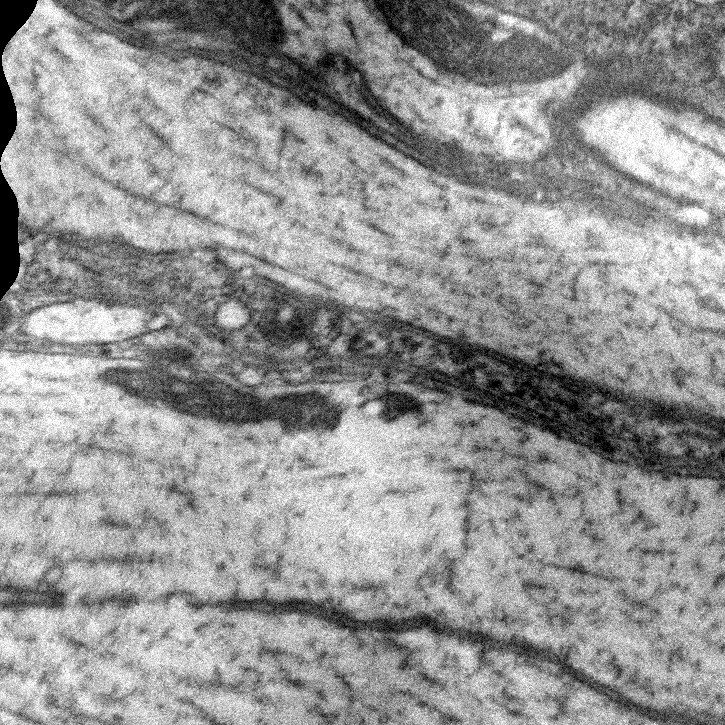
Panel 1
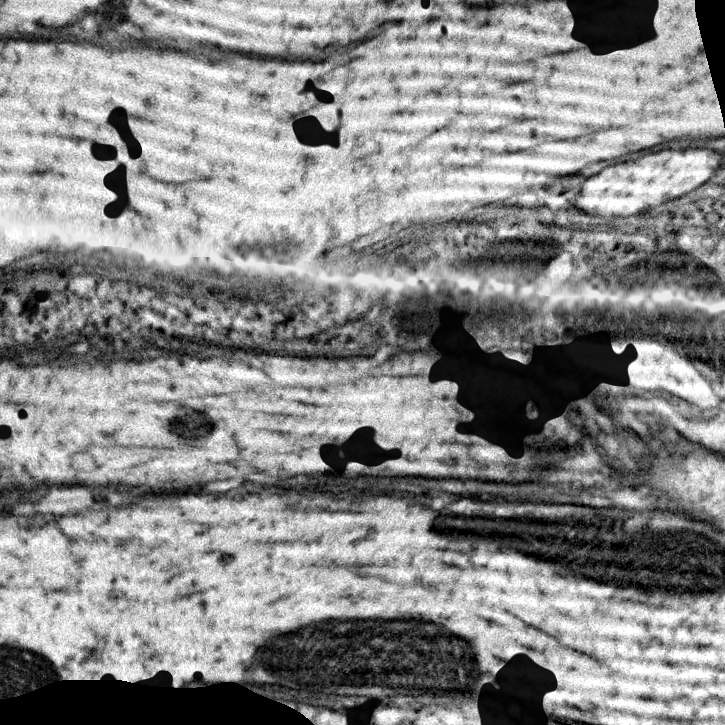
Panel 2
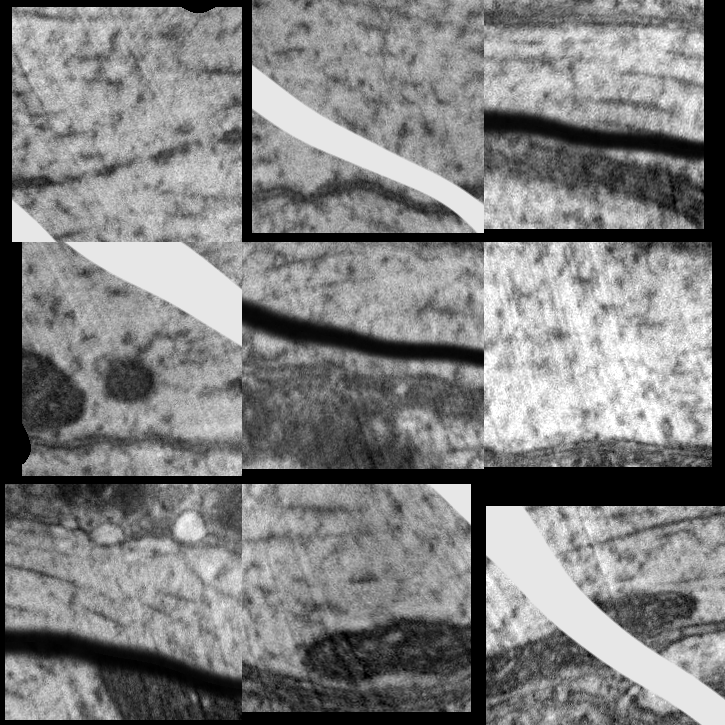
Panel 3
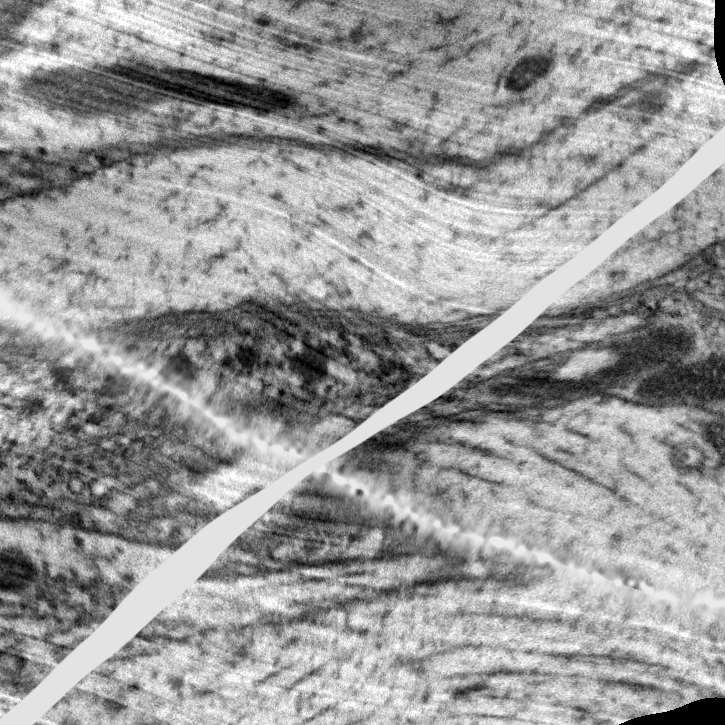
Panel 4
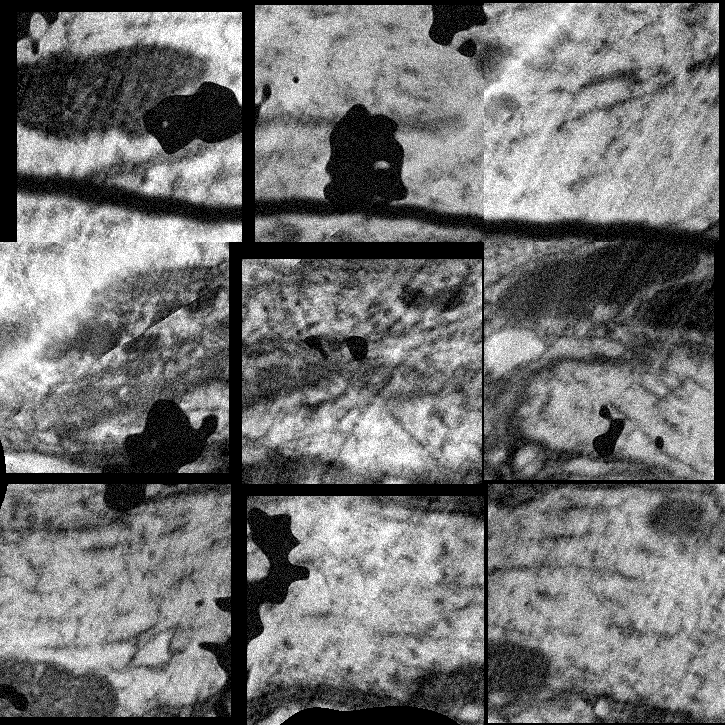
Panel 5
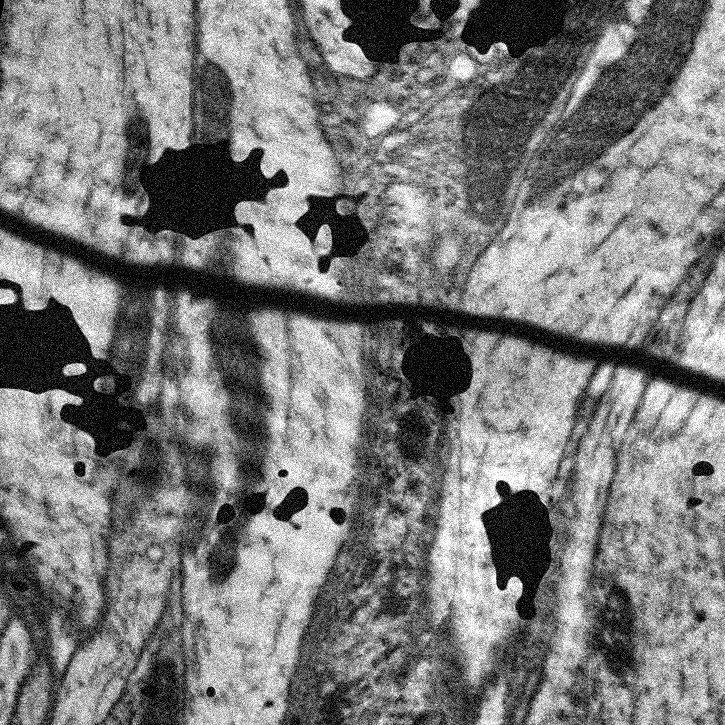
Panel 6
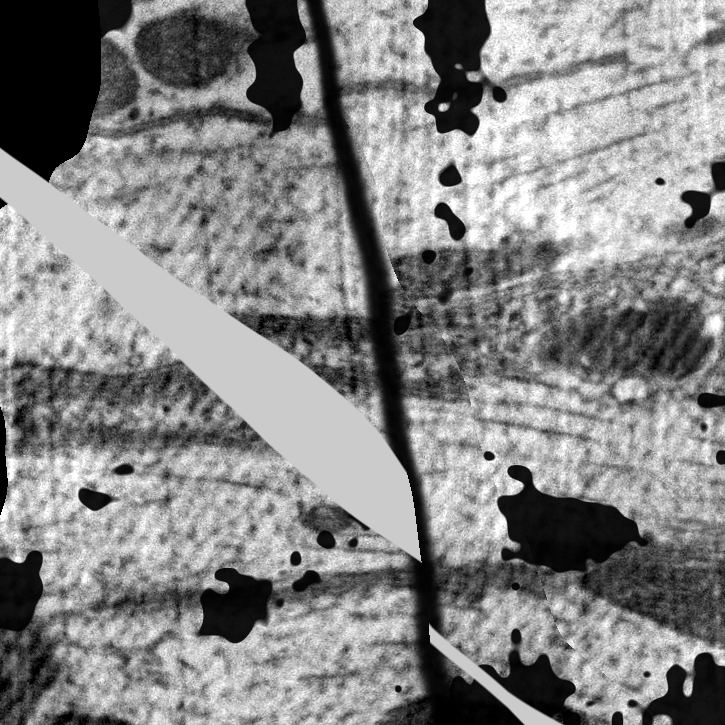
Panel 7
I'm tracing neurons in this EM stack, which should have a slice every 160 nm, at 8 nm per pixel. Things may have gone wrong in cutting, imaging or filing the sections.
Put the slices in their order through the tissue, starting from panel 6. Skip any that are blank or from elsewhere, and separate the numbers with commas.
6, 4, 5, 2, 7, 3, 1

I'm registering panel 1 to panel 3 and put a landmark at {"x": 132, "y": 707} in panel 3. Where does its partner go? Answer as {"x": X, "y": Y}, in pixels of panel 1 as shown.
{"x": 267, "y": 12}

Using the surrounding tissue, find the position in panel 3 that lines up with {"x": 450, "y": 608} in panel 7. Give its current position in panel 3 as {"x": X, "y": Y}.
{"x": 611, "y": 200}

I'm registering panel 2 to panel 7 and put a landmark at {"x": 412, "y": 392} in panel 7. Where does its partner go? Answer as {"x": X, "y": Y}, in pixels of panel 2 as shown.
{"x": 277, "y": 345}

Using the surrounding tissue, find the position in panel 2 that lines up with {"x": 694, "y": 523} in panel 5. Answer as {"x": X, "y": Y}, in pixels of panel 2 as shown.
{"x": 598, "y": 545}

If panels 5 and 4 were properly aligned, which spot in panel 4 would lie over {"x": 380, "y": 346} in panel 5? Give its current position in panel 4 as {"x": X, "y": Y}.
{"x": 328, "y": 419}

